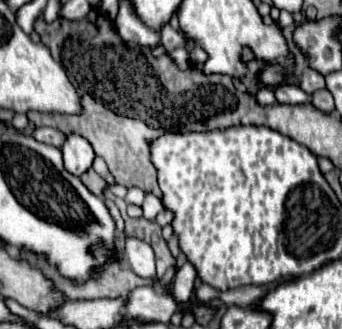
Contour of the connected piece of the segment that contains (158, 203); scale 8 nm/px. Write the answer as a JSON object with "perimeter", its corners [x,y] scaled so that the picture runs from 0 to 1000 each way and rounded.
{"perimeter":[[[427,590],[421,620],[415,620],[415,638],[421,638],[421,663],[427,663],[427,669],[450,669],[456,650],[462,650],[474,632],[480,632],[480,626],[474,626],[474,608],[468,608],[468,602],[456,602],[450,590]]]}

